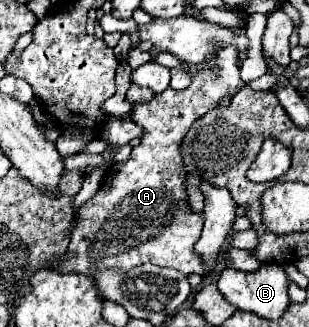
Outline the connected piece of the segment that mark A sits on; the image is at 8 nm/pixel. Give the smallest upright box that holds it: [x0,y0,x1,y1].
[60,46,244,276]

